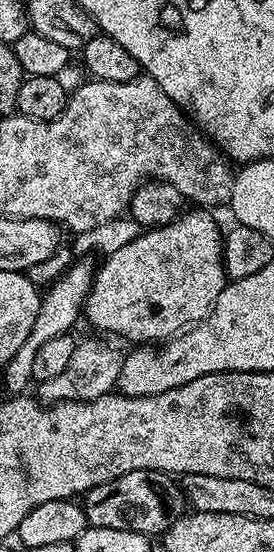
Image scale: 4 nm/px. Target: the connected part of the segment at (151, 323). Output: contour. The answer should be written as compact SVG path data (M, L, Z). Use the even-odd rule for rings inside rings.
M192 207L187 211L181 212L179 217L174 218L170 223L166 223L157 229L146 229L141 232L132 243L128 243L126 247L119 248L113 254L105 256L102 263L95 270L95 277L92 286L89 289L89 295L85 299L83 316L94 328L97 334L108 335L104 333L113 333L116 337L125 337L126 340L132 341L128 343L163 343L179 334L181 331L187 330L189 327L201 322L212 310L212 306L216 304L218 295L223 291L226 284L226 274L224 271L224 237L222 229L220 233L220 225L211 217L209 210L204 207Z

